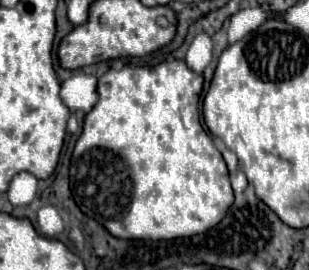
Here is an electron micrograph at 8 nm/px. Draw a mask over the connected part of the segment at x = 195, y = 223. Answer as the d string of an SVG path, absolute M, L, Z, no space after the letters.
M184 60L162 61L153 67L124 65L121 69L110 68L104 76L98 78L98 102L86 114L84 128L80 138L76 140L72 162L70 162L70 190L74 196L74 202L78 208L88 216L100 222L112 236L116 238L138 238L138 240L172 240L172 238L184 238L202 234L210 228L214 228L228 212L228 208L234 202L234 192L230 180L228 180L228 168L222 158L222 154L214 148L212 138L204 132L200 118L198 118L198 102L202 92L202 74L190 70Z

